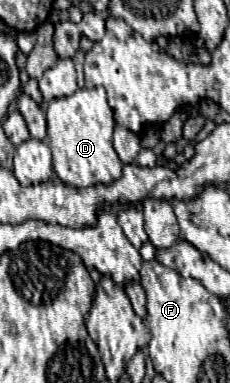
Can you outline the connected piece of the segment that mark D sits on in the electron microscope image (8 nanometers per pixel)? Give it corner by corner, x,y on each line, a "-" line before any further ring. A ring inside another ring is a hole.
103,87
77,89
69,97
51,99
47,103
47,137
57,177
71,187
91,187
97,183
109,185
119,179
123,163
111,145
113,127
113,111
107,105

